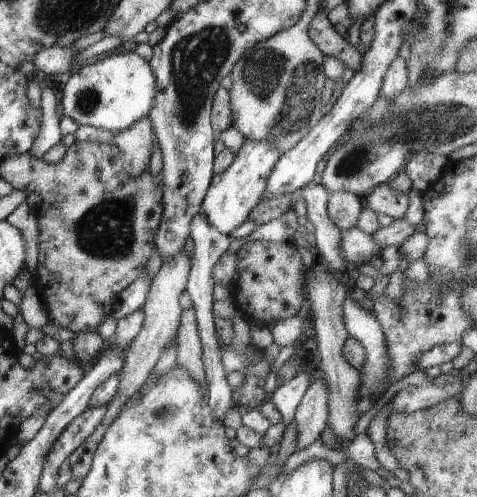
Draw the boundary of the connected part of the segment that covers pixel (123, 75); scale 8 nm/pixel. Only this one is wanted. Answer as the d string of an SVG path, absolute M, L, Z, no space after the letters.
M129 52L112 54L73 70L62 88L61 102L65 116L70 116L79 126L117 133L149 114L155 94L152 67L137 53Z

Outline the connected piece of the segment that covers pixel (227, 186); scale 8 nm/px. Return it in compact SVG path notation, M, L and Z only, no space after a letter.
M246 139L244 146L235 154L233 163L222 173L213 176L201 204L201 213L222 234L230 236L232 230L249 220L252 209L263 198L270 171L281 154L268 141Z

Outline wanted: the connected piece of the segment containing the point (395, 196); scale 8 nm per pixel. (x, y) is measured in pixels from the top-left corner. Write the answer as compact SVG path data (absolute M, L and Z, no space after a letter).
M384 183L371 189L364 199L364 206L377 215L388 215L394 220L404 219L408 210L408 195Z

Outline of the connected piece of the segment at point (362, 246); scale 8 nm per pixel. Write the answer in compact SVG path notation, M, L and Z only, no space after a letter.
M356 227L341 232L341 249L344 260L354 266L358 262L372 258L382 249L374 242L372 235L365 233Z

